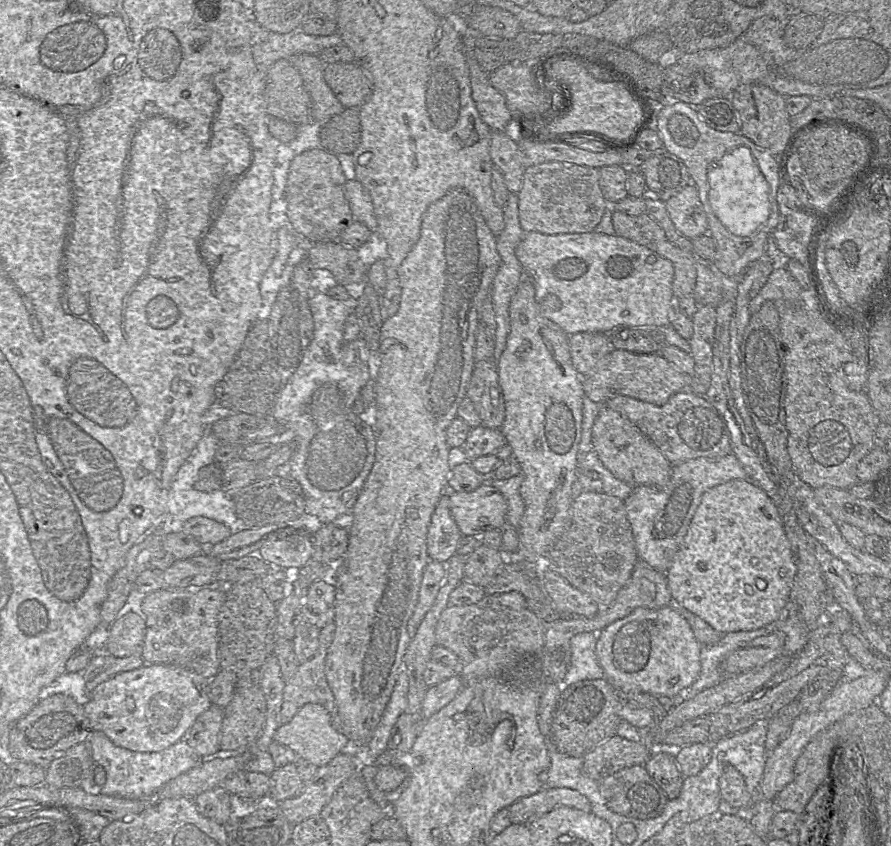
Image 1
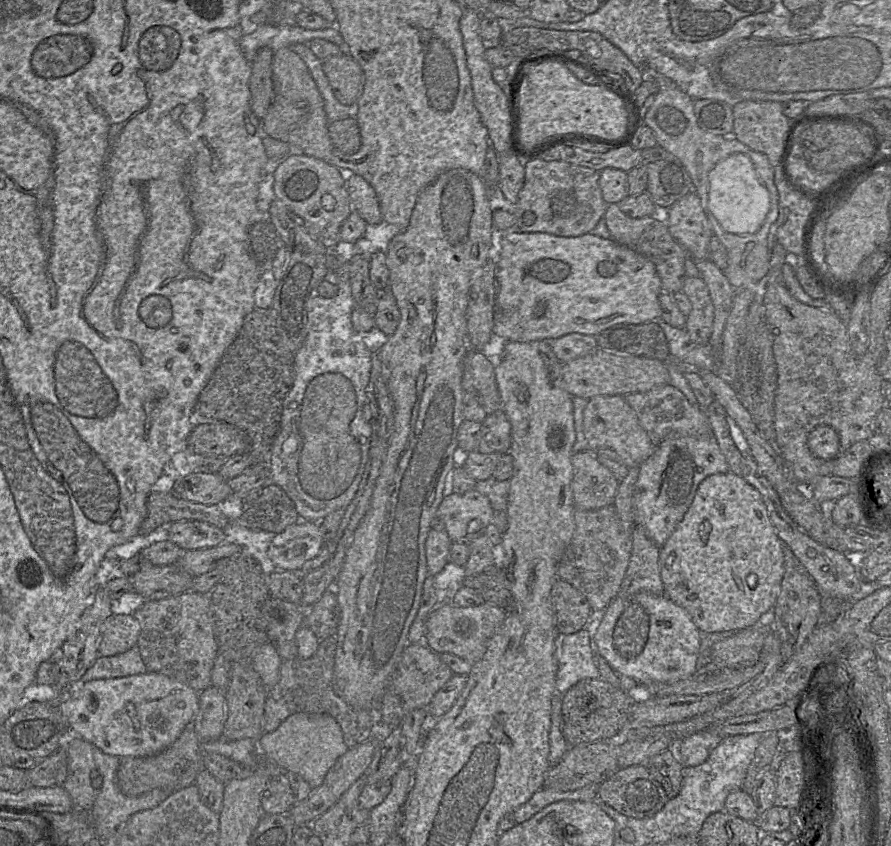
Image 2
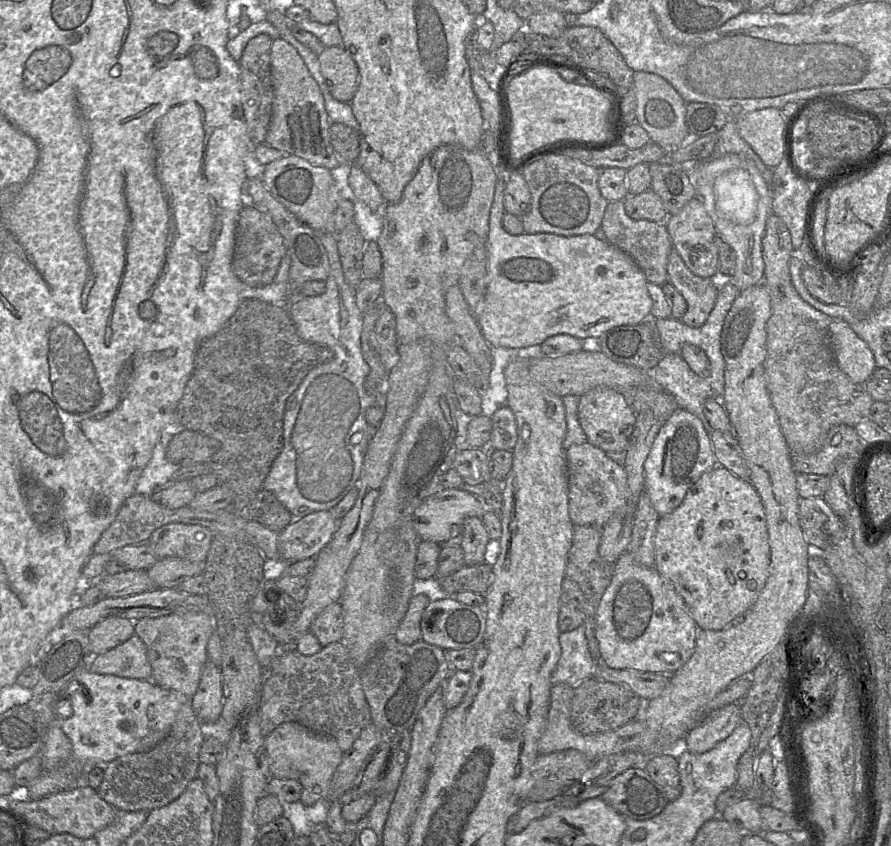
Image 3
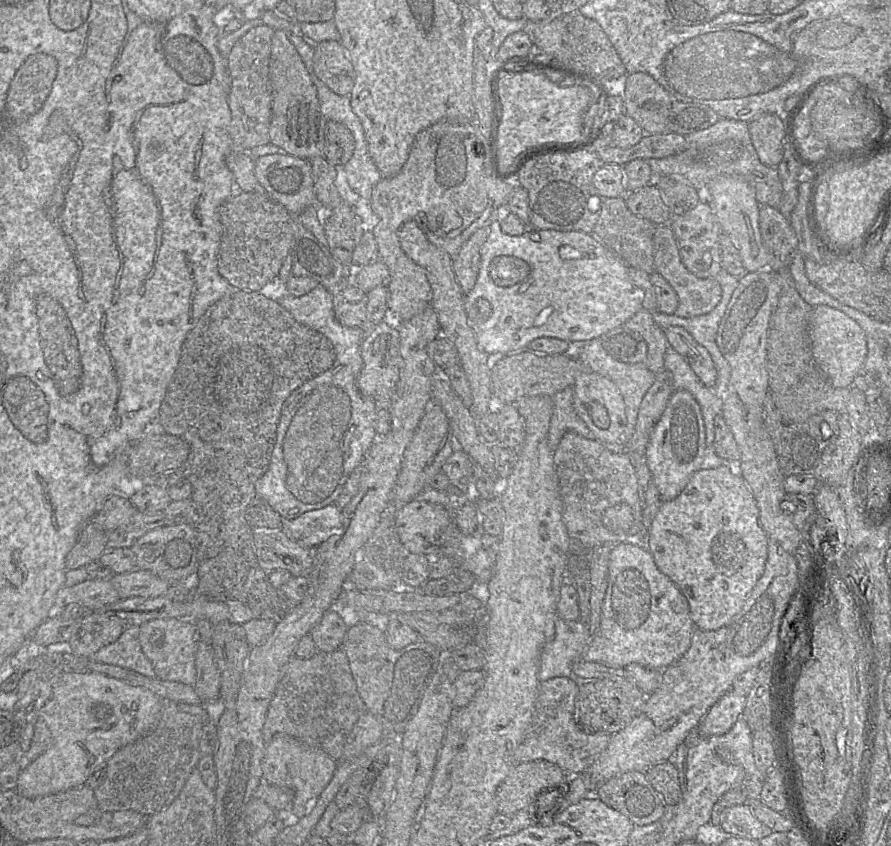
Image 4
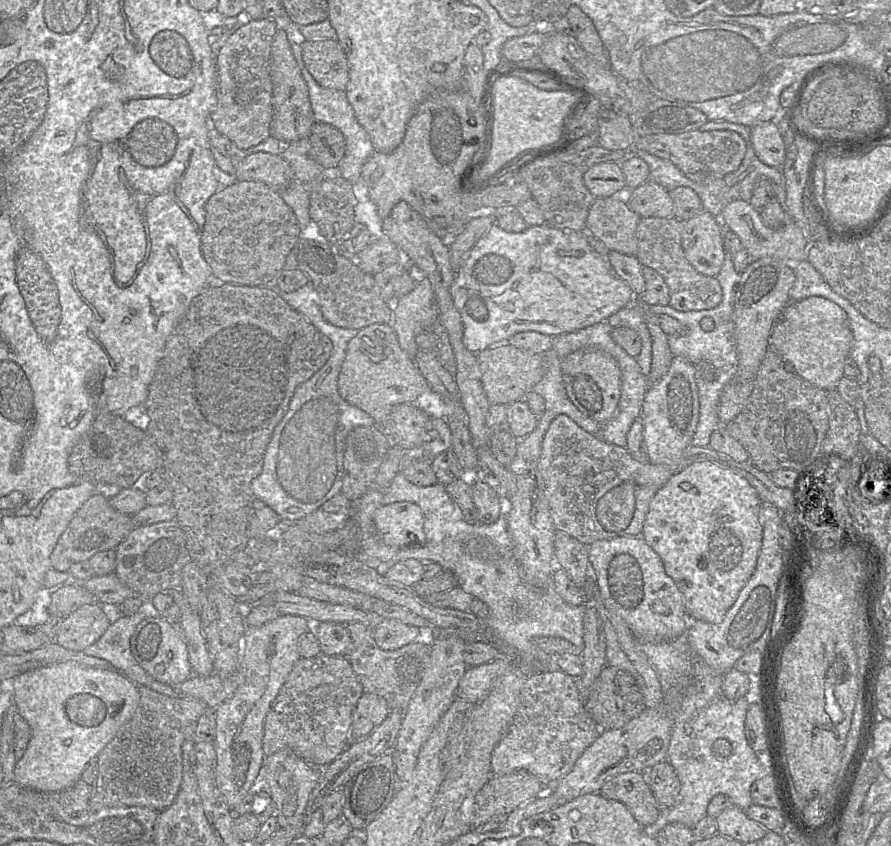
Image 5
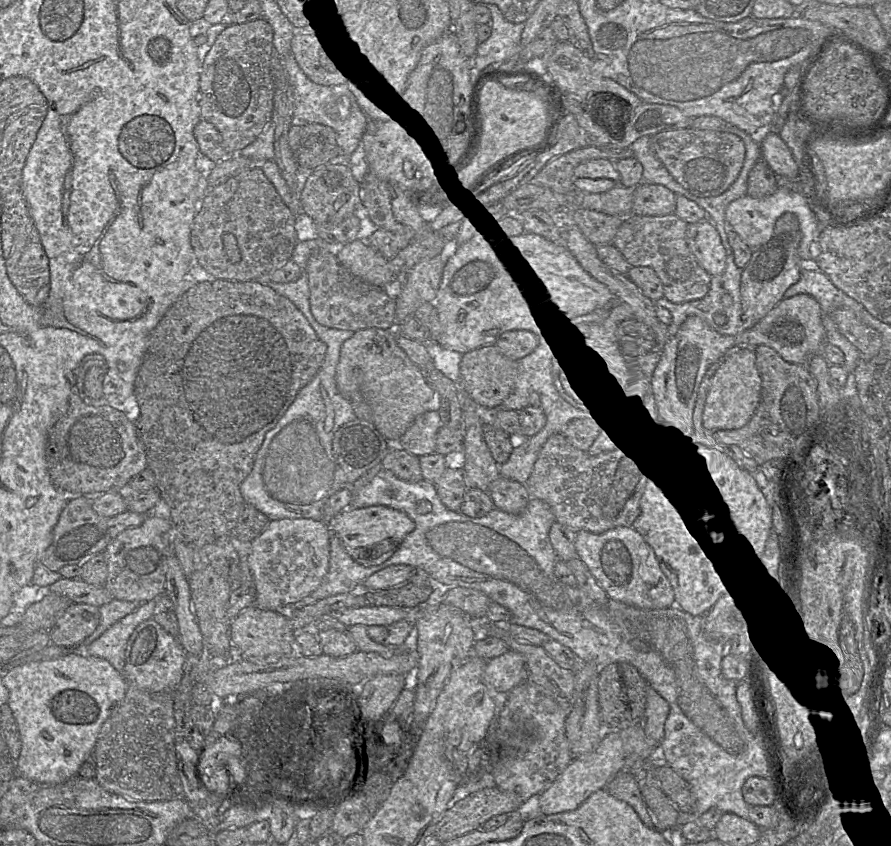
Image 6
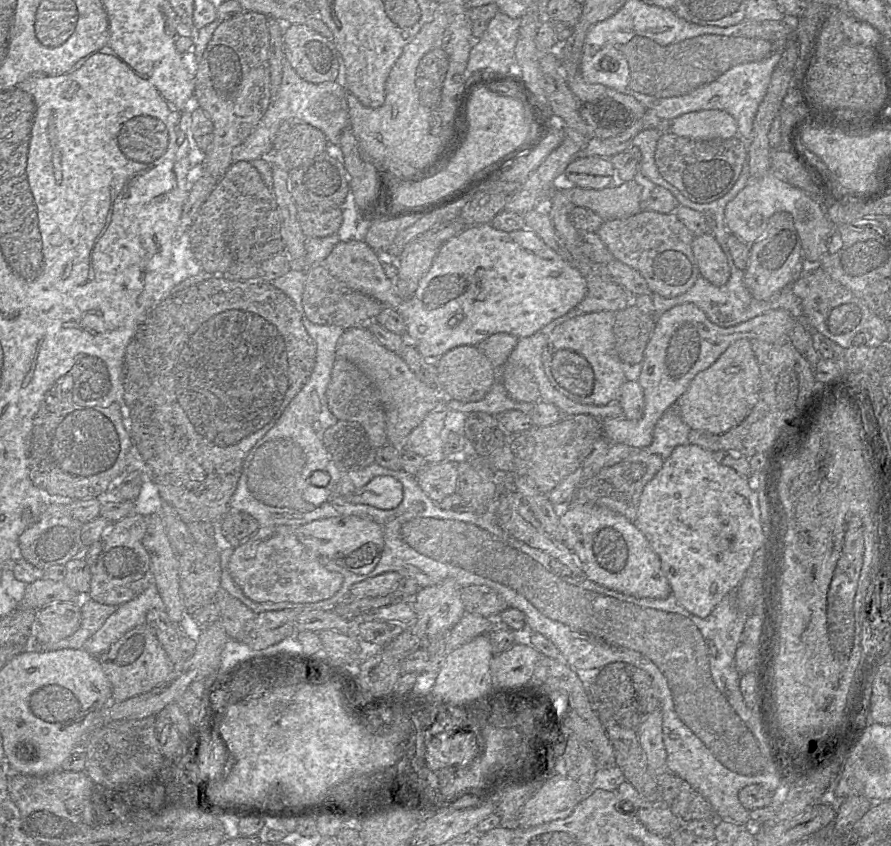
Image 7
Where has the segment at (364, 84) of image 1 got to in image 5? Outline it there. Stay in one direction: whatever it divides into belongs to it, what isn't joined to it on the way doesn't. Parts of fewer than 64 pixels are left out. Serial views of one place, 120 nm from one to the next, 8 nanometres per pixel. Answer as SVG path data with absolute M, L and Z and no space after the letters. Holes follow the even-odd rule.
M305 40L302 58L309 73L324 88L345 91L349 80L347 57L337 40Z

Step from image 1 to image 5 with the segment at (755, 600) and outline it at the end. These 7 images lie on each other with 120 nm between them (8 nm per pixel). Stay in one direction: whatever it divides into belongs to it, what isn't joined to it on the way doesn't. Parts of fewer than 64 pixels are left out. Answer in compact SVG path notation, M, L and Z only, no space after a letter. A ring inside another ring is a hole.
M709 461L694 462L684 470L672 475L650 501L649 511L644 521L642 538L661 558L666 574L680 590L689 623L691 620L701 620L712 624L720 623L754 573L763 539L763 529L759 521L760 507L761 500L745 478L730 469L720 467Z

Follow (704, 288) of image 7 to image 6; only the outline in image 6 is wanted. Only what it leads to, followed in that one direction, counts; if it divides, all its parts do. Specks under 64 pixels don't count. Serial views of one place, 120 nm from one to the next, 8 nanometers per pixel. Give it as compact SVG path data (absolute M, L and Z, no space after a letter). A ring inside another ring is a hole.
M724 247L724 249L726 252L725 270L720 275L711 276L709 290L703 298L680 304L671 303L665 298L652 300L655 306L663 307L671 314L671 322L667 325L668 338L675 335L682 323L690 316L700 317L709 327L722 335L734 336L745 331L745 322L742 319L743 309L740 294L742 270L735 265L732 248ZM716 313L723 313L726 316L725 324L718 325L714 322L714 316Z

